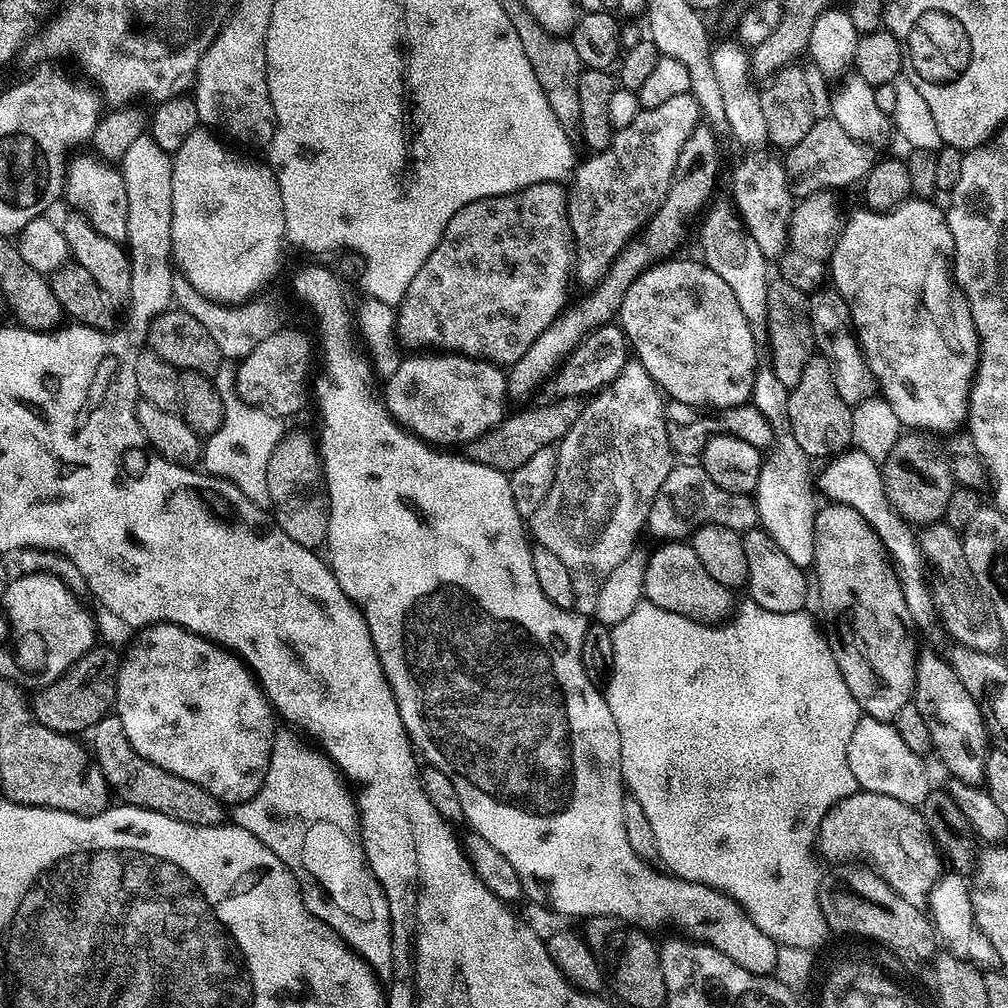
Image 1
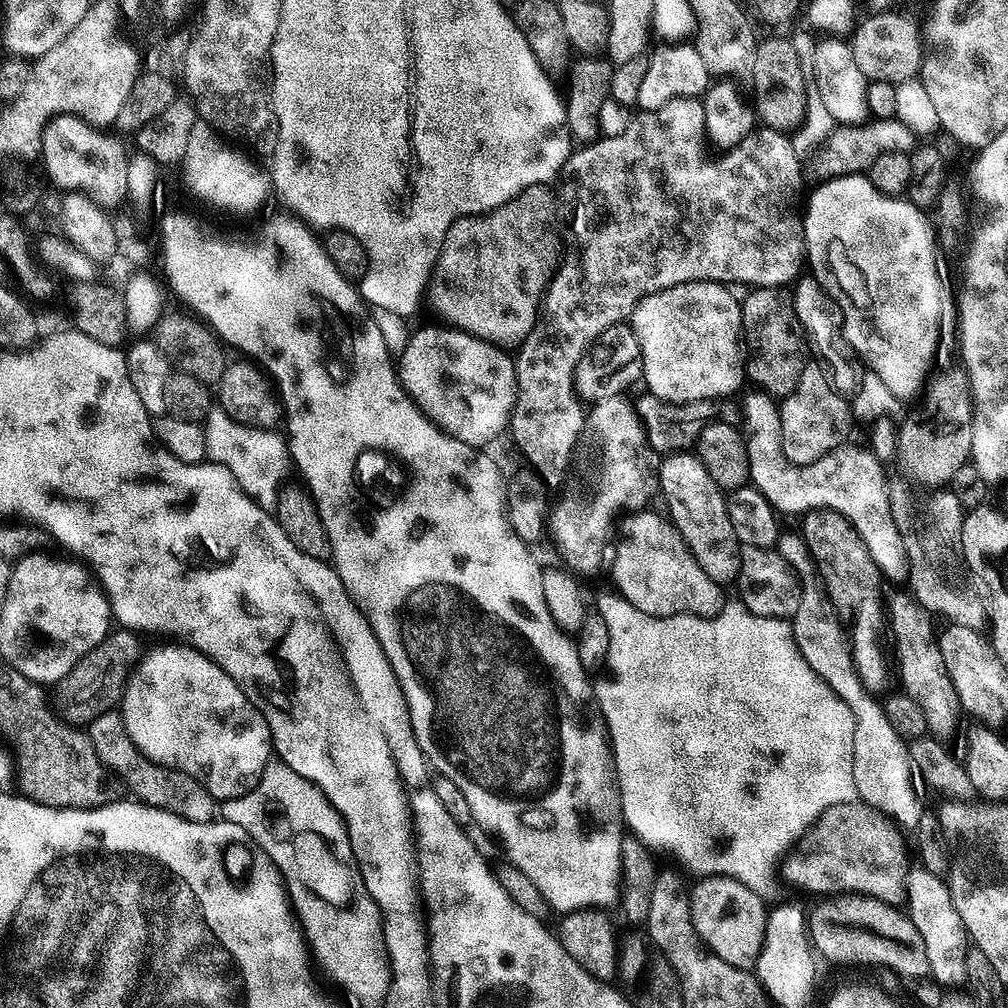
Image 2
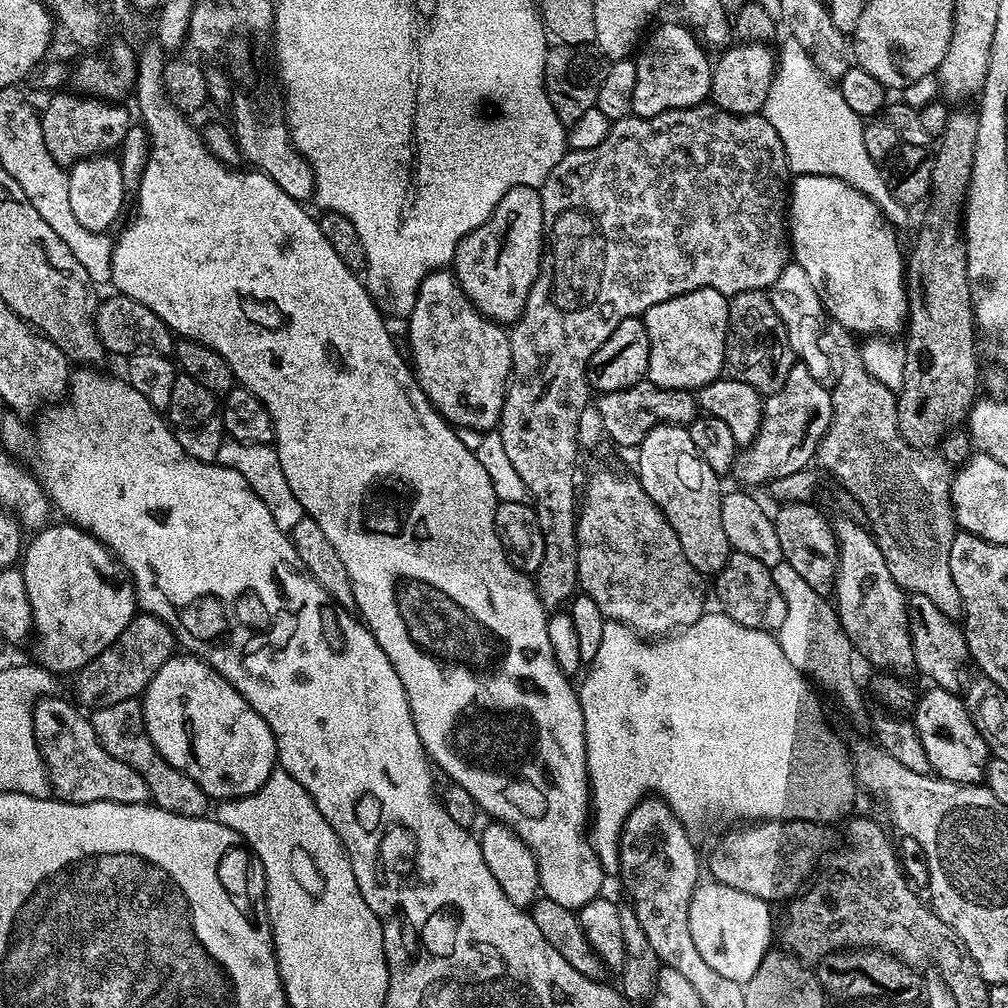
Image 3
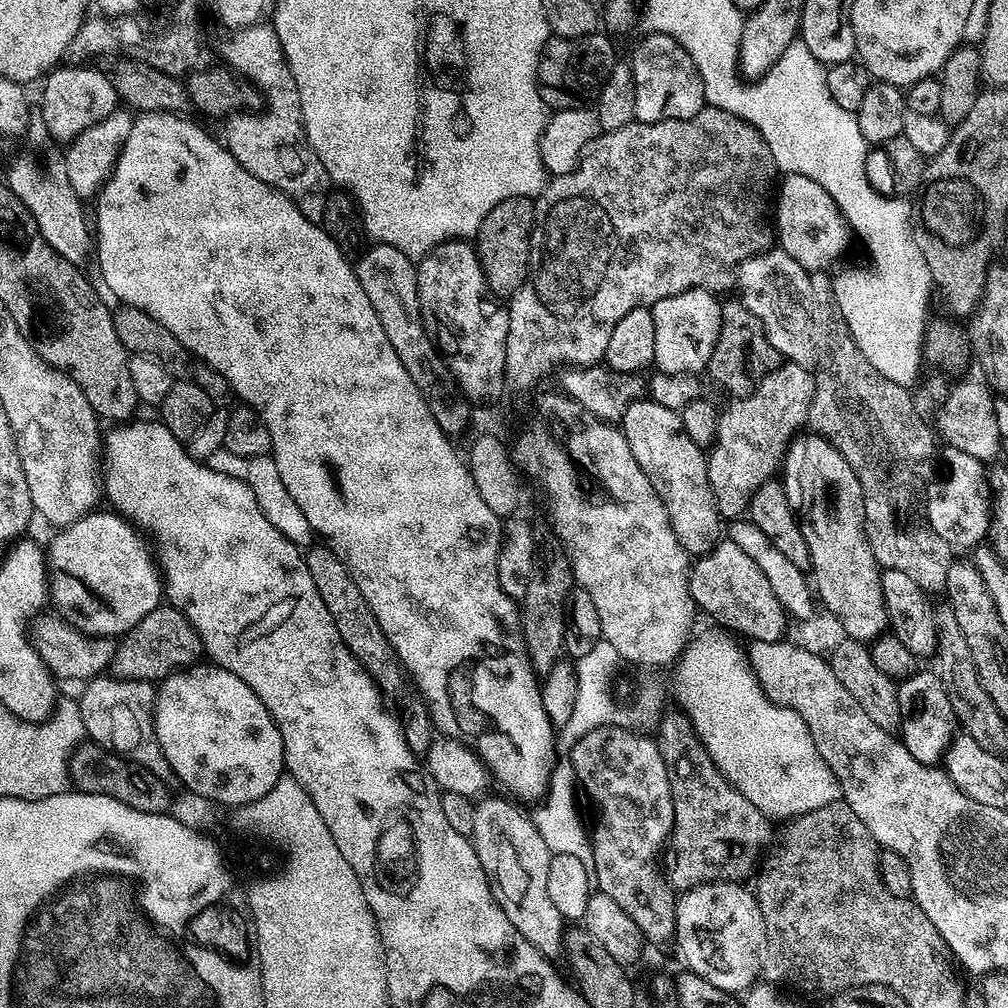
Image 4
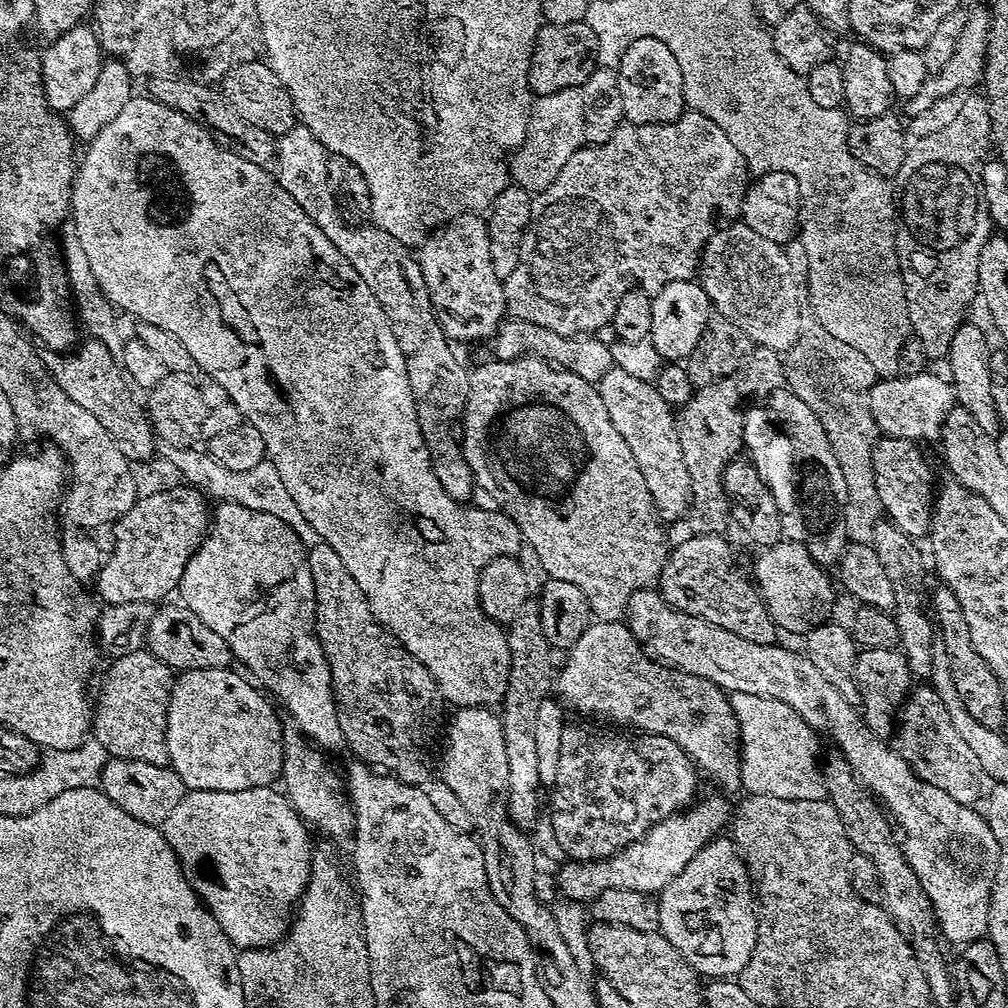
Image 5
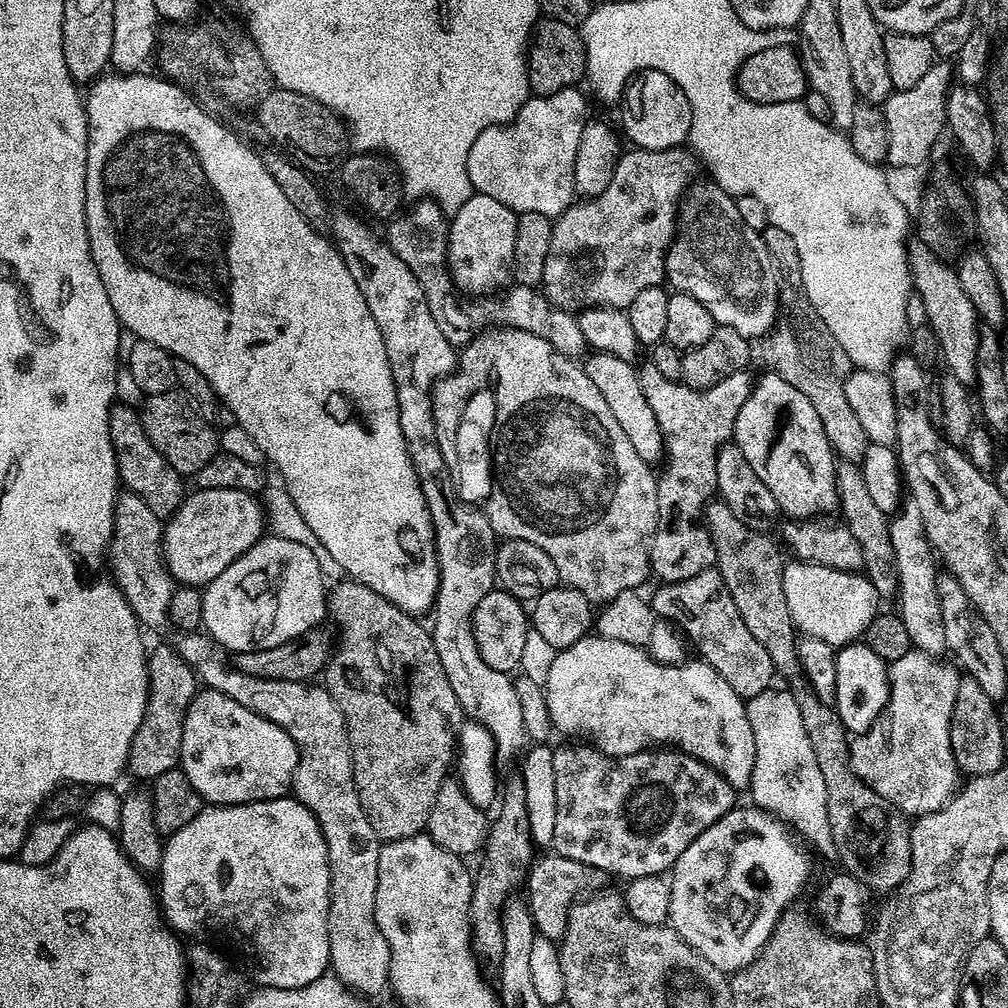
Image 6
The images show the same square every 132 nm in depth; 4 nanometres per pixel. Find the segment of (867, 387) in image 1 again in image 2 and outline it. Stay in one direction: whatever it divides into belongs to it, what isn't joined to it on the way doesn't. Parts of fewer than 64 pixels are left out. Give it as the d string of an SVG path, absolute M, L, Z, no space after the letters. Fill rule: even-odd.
M804 274L795 281L791 289L792 305L801 328L806 333L807 343L816 351L815 359L822 362L832 381L832 389L841 394L852 394L860 383L861 373L856 370L857 361L851 355L844 356L846 348L842 340L842 317L827 292L810 274ZM836 343L840 344L836 344ZM852 360L853 361L852 361ZM856 363L856 364L855 364Z

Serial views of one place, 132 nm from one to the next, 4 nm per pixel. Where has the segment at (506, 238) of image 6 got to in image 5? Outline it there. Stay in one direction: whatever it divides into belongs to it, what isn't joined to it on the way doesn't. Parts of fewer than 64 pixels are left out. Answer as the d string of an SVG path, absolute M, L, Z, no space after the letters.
M469 214L451 220L418 248L422 278L438 322L448 339L457 345L491 341L506 320L504 286L498 274L494 274L490 240L487 219Z

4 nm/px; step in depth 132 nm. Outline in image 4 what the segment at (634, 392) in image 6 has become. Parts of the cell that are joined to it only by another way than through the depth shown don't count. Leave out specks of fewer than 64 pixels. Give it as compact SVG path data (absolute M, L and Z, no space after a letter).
M641 398L626 409L622 431L638 466L642 466L646 478L650 478L650 486L654 486L658 498L662 498L670 526L689 557L699 558L711 552L722 536L722 517L714 502L705 449L690 442L680 414L658 406L658 402L650 398Z

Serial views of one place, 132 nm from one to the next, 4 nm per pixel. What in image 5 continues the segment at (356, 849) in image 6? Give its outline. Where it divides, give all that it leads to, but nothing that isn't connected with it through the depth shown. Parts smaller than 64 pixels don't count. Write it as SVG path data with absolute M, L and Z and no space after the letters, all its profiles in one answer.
M285 735L284 761L279 779L284 780L282 791L292 804L293 810L301 816L305 824L316 828L324 836L332 840L351 841L356 827L356 815L352 812L350 797L346 791L346 780L332 769L332 764L327 760L321 749L310 746L303 735Z

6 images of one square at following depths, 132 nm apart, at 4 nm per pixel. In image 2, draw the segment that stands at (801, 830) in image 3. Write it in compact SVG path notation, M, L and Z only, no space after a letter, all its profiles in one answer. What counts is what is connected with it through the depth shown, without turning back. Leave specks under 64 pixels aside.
M863 802L830 806L818 817L806 835L796 843L782 864L782 876L804 892L832 892L831 894L859 894L880 900L889 906L900 906L908 899L908 848L904 836L896 829L897 821L885 816Z

